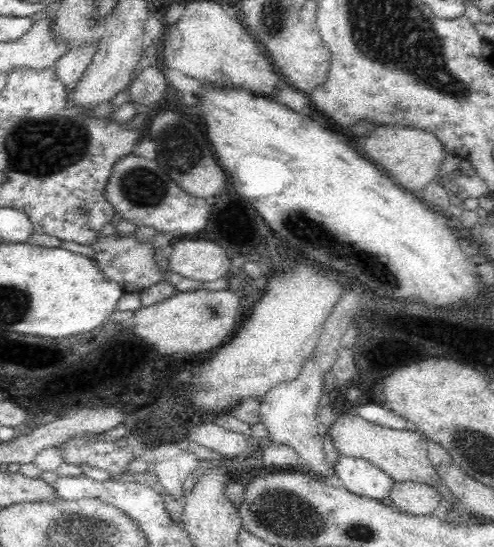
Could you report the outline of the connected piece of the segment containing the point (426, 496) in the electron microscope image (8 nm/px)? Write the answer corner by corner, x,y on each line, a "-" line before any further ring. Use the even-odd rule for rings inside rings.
393,482
388,496
394,508
401,513
414,516
432,515
433,511
439,507
441,499
438,491
430,485
415,482

